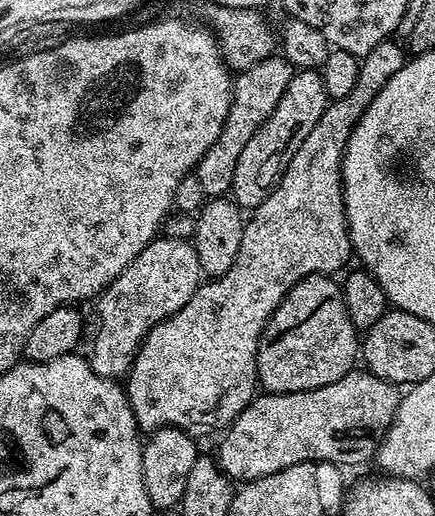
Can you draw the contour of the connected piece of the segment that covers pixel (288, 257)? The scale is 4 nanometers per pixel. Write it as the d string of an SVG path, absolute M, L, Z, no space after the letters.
M394 38L381 40L367 56L361 57L352 94L327 103L324 114L320 114L320 122L316 122L316 126L312 126L312 134L300 142L300 150L292 154L292 162L288 170L284 170L272 194L268 194L268 198L264 198L264 202L249 213L242 229L240 250L230 269L222 276L202 282L183 308L177 308L169 319L161 320L143 338L134 364L124 380L132 414L143 433L149 434L158 428L222 430L233 424L259 391L258 343L276 306L280 306L288 290L306 276L334 274L337 268L347 267L346 259L352 256L352 245L342 197L342 155L346 139L372 98L408 59L404 48L402 53L396 41Z

